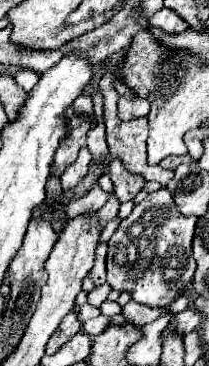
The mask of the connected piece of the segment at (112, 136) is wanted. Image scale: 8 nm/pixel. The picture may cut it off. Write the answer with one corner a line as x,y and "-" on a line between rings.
122,49
122,51
118,51
118,53
110,55
110,57
106,57
106,59
102,61
102,65
104,65
104,75
102,75
100,83
98,83
98,87
100,87
102,95
104,95
104,125
106,125
106,141
108,141
108,147
110,147
110,155
112,155
112,157
118,157
118,159
122,161
122,165
124,165
130,173
138,173
138,175
142,175
146,181
158,181
162,187
166,187
174,173
168,171
168,169
162,169
162,167
158,167
158,165
148,165
148,161
146,161
148,121
146,121
146,119
122,121
122,119
118,117
118,99
120,99
120,95
118,95
118,91
116,91
116,87
114,87
114,77
122,79
122,75
120,75
120,65
124,63
124,57
126,57
126,49

